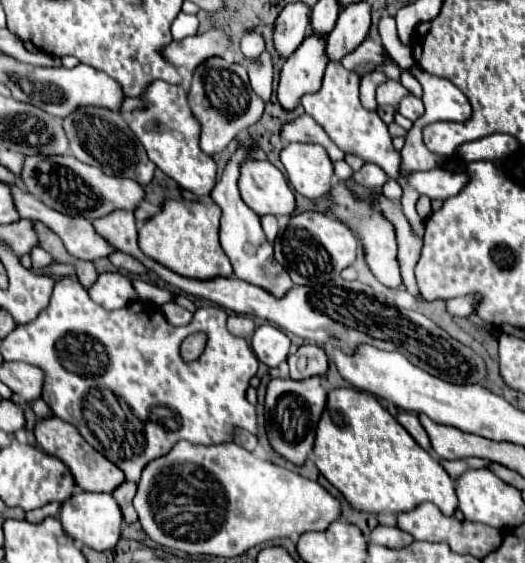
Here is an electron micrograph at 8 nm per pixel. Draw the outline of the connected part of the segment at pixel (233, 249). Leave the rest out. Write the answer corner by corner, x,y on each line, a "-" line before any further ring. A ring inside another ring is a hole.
246,135
244,141
240,143
240,149
234,153
232,161
226,165
222,179
214,185
214,189
210,193
212,201
218,203
220,209
222,209
220,243
224,247
224,251
228,253
230,261
232,261
232,267
234,267
234,275
238,279
248,281
252,285
258,285
258,287
266,289
270,295
274,295
274,297
284,297
294,287
294,283
288,277
286,269
274,259
274,251
272,251
272,245
266,241
260,217
248,205
244,205
244,201
240,199
240,193
238,193
238,185
236,185
240,161
244,161
248,157
248,151
246,151
248,145
252,145
252,143
250,143
250,139

